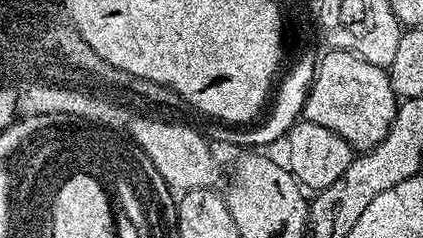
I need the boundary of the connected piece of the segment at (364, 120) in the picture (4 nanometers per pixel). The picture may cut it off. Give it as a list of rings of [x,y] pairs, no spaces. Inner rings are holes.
[[[339,48],[326,50],[317,61],[314,81],[302,107],[302,116],[324,130],[340,134],[359,153],[375,148],[388,134],[398,112],[399,97],[394,95],[387,69],[372,66],[364,58]]]

